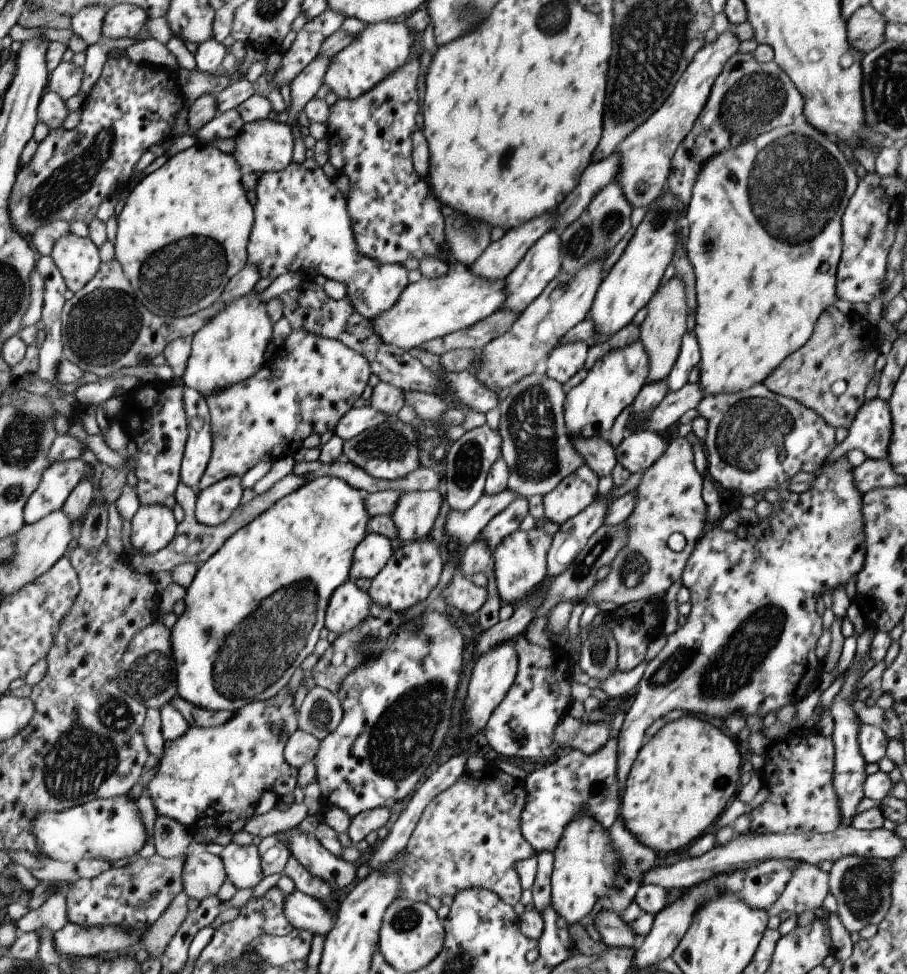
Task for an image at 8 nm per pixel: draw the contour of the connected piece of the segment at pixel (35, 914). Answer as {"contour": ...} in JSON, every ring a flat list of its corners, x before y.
{"contour":[[53,893,38,908,28,911,26,915,16,920,14,925,17,934,41,928,54,933,61,930,67,921,65,898,62,894]]}

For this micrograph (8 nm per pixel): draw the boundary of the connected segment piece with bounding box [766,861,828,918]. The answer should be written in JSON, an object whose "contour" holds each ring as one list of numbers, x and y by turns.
{"contour":[[797,861,783,892,766,911,766,915,769,918,778,916,779,912,800,915,813,911,821,907,827,893,828,873,824,873,816,866]]}

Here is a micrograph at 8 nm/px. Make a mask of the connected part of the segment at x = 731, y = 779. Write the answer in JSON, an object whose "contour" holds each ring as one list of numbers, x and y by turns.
{"contour":[[691,714,665,723,647,743,637,751,635,762,627,773,624,789,620,796,618,814,623,826,643,846,657,852,675,852,691,844,729,804,729,798,735,798,737,786,740,788,741,771,736,740,716,722,711,724,702,716]]}

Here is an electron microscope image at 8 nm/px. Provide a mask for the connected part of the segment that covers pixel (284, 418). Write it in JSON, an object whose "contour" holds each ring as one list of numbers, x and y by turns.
{"contour":[[307,329,292,330,253,376,203,397,210,416,212,447,195,493,225,477,243,476,261,460,274,461,283,455,293,455,310,434,331,431,341,416,361,403,361,392,369,374,368,362,338,340,320,337]]}

